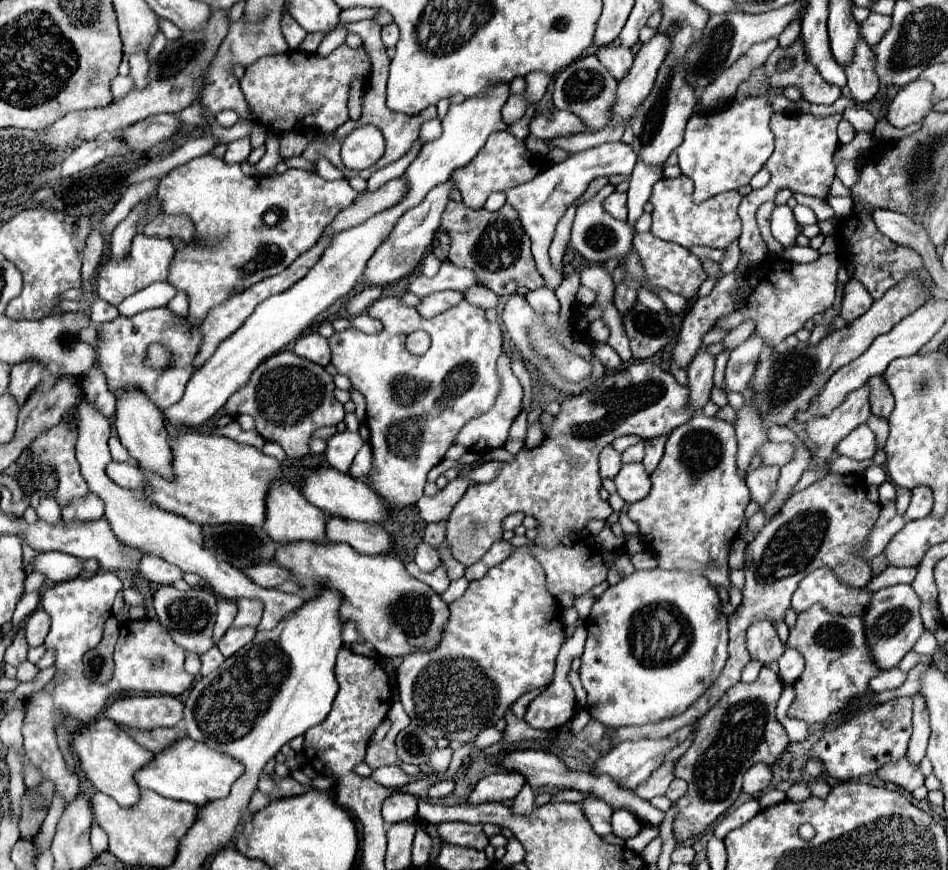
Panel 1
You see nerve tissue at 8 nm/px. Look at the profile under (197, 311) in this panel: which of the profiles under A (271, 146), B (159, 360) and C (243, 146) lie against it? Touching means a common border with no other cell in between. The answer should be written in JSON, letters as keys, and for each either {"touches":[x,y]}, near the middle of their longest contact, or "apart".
{"A":{"touches":[261,174]},"B":"apart","C":{"touches":[230,161]}}

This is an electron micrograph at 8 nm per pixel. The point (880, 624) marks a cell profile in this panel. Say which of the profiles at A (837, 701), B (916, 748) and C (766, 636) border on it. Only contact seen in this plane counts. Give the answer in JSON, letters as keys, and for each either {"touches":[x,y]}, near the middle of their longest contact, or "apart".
{"A":{"touches":[868,646]},"B":"apart","C":"apart"}

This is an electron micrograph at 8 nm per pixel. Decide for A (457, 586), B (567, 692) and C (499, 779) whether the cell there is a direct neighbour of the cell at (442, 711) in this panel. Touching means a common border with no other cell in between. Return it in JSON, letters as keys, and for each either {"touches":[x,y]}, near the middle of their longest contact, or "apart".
{"A":{"touches":[461,595]},"B":{"touches":[550,682]},"C":"apart"}

